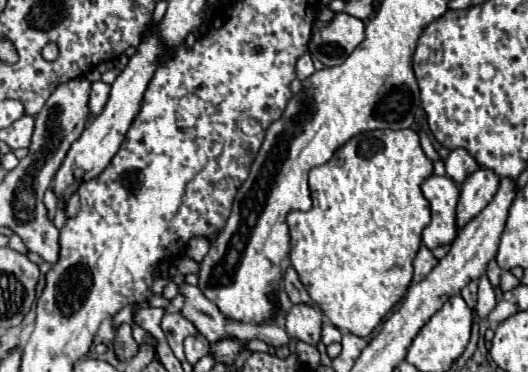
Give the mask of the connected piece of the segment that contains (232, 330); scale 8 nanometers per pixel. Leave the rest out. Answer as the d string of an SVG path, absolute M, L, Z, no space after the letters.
M187 282L179 284L179 292L185 296L185 304L183 304L181 314L183 314L187 320L191 320L191 322L195 324L195 328L197 328L211 344L217 344L219 340L225 340L225 338L235 338L235 340L243 340L243 342L253 340L253 338L259 338L259 340L263 340L263 342L267 342L267 344L273 344L273 346L281 346L281 344L287 344L287 342L289 342L287 332L285 332L283 328L275 326L275 324L237 322L237 320L233 320L233 318L227 318L225 314L219 312L219 308L217 308L209 298L205 298L205 294L203 294L199 288L195 288L195 286L187 284Z

